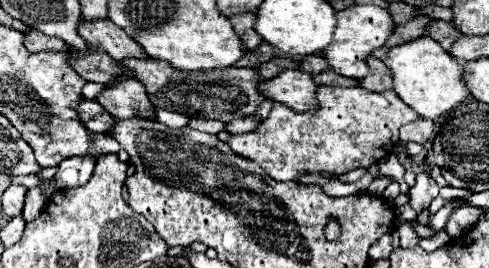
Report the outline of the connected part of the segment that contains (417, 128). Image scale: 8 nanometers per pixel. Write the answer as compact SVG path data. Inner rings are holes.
M414 120L414 122L408 122L406 126L400 128L398 132L398 138L400 142L418 142L418 144L426 144L430 134L434 130L434 122L432 120Z

